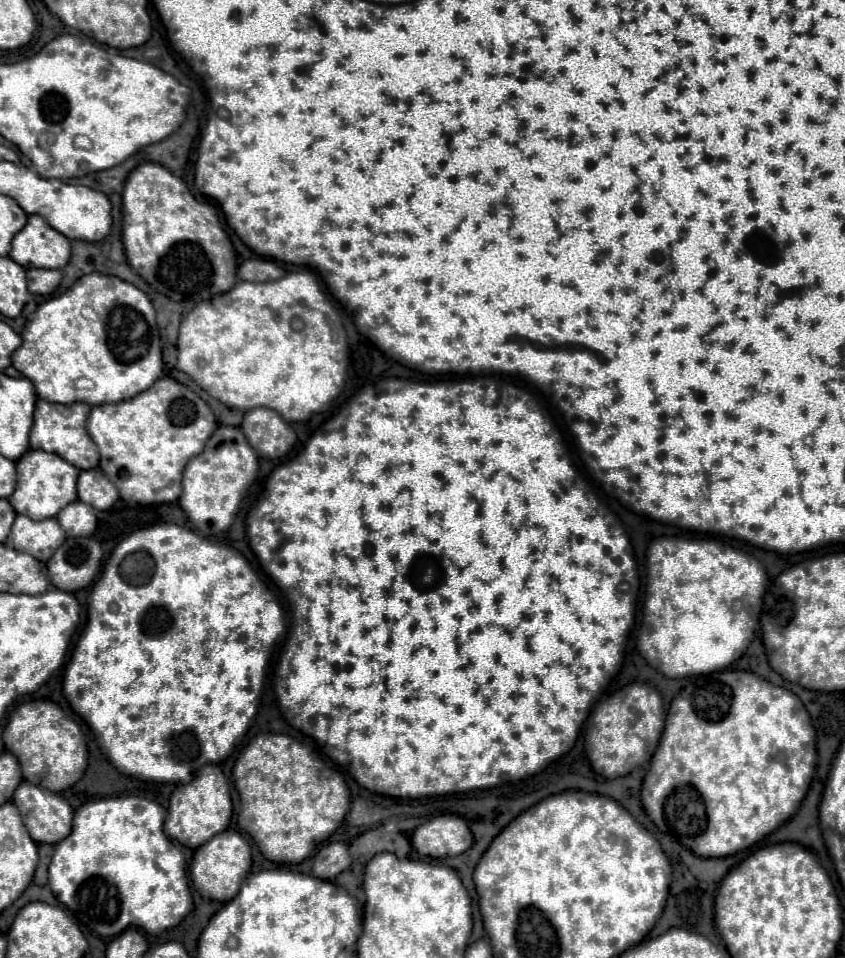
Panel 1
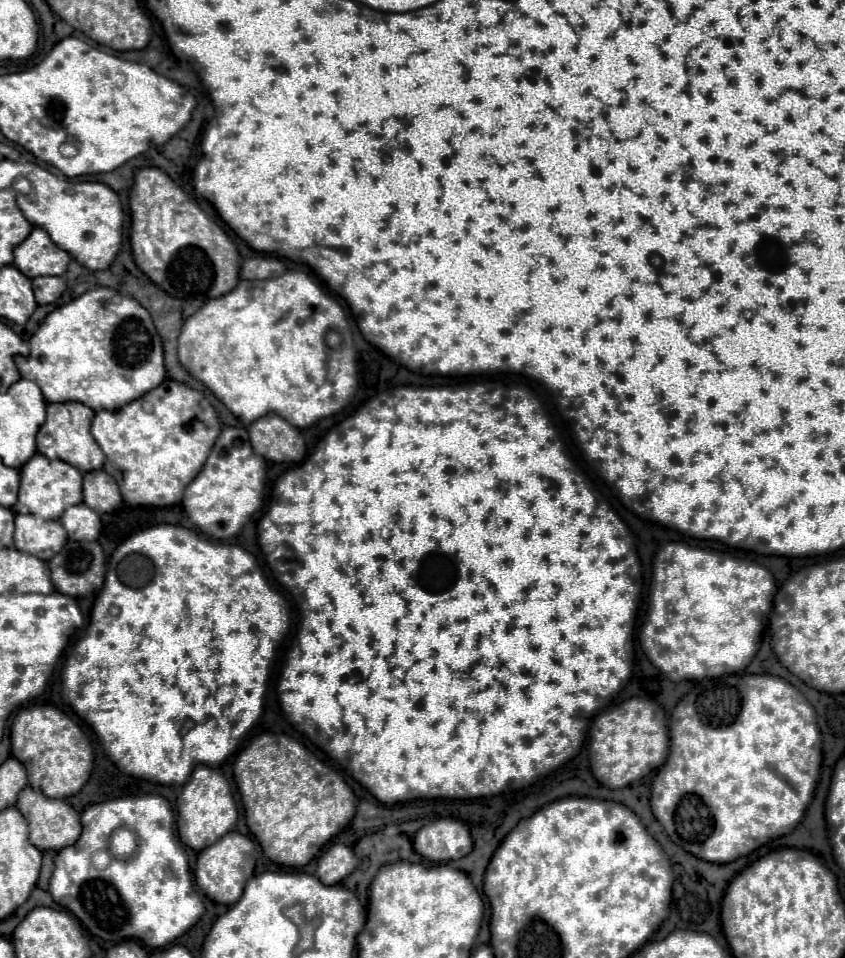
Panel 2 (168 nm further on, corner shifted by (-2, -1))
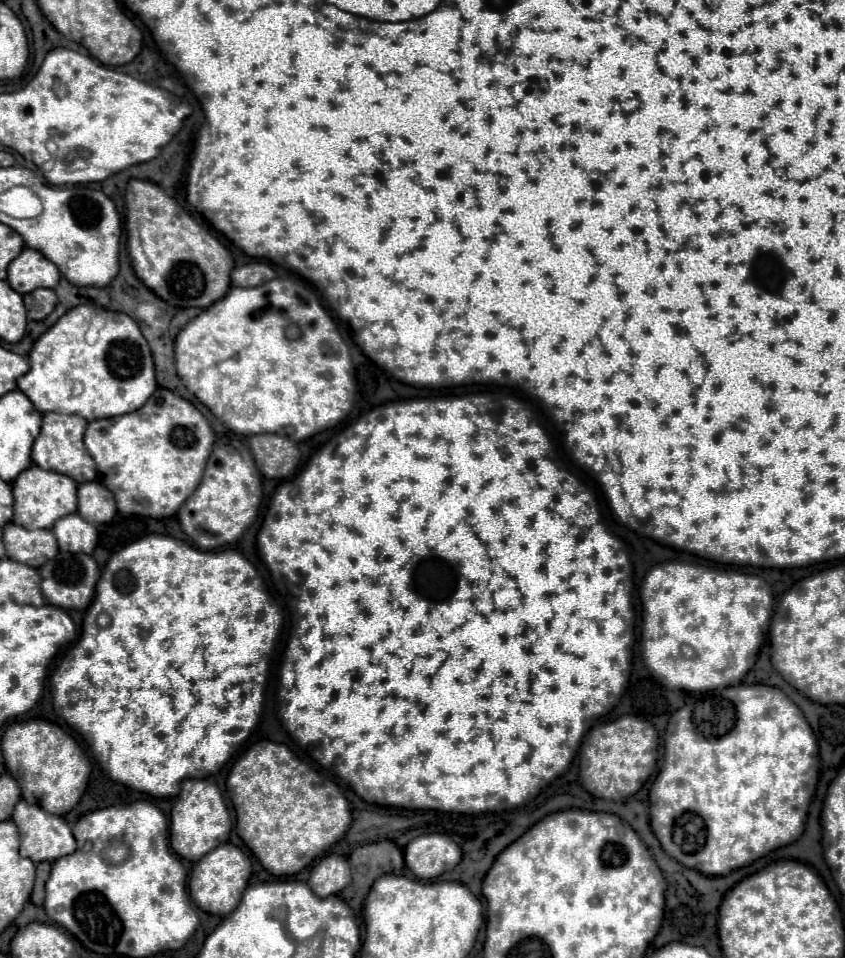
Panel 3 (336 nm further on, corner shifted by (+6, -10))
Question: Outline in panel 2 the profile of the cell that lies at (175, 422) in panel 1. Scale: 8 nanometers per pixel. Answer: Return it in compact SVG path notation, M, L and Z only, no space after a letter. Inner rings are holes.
M170 378L120 410L96 412L92 420L92 436L106 454L104 470L118 480L122 498L130 506L158 508L182 502L186 484L202 470L220 428L218 414L204 394Z

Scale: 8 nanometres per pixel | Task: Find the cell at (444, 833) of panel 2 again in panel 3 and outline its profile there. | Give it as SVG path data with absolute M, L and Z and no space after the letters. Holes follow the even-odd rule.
M428 833L412 839L404 849L406 865L418 879L432 879L454 869L460 861L460 847L442 833Z

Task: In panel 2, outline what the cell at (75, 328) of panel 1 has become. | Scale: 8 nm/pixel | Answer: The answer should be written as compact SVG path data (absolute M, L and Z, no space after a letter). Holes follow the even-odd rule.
M104 286L92 288L48 314L30 338L30 356L16 358L16 366L22 378L34 380L40 386L46 402L82 402L96 412L118 410L130 400L138 400L138 396L154 390L166 378L162 342L152 324L150 312L132 296Z

